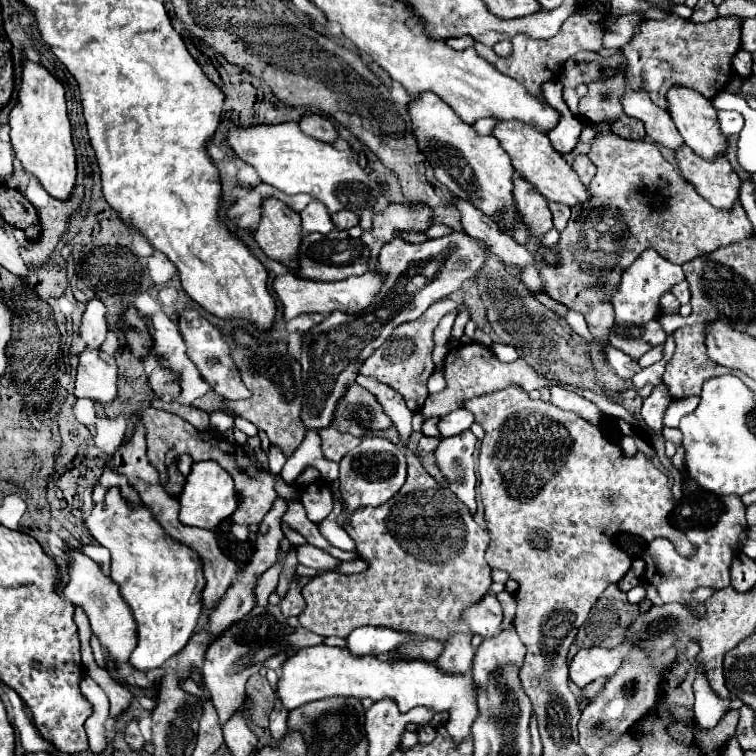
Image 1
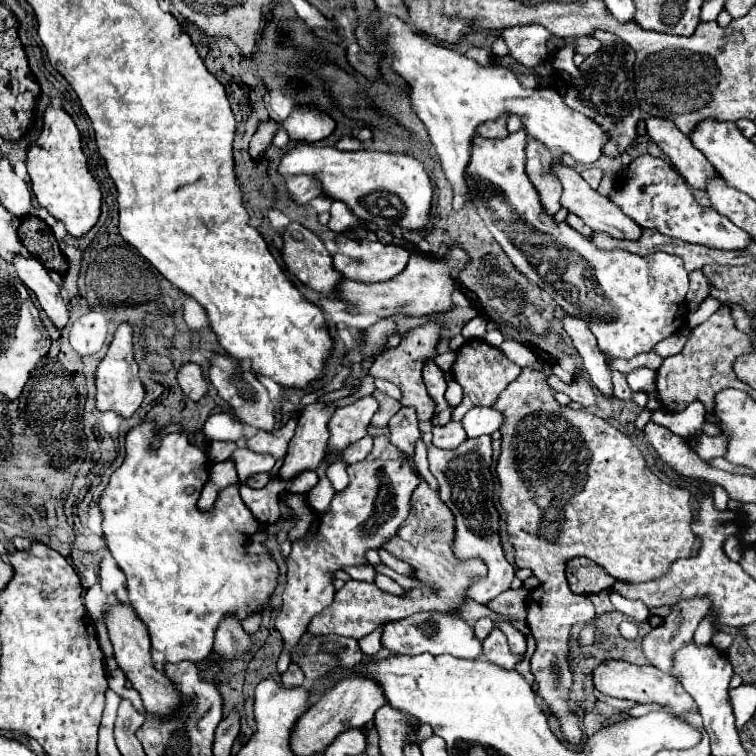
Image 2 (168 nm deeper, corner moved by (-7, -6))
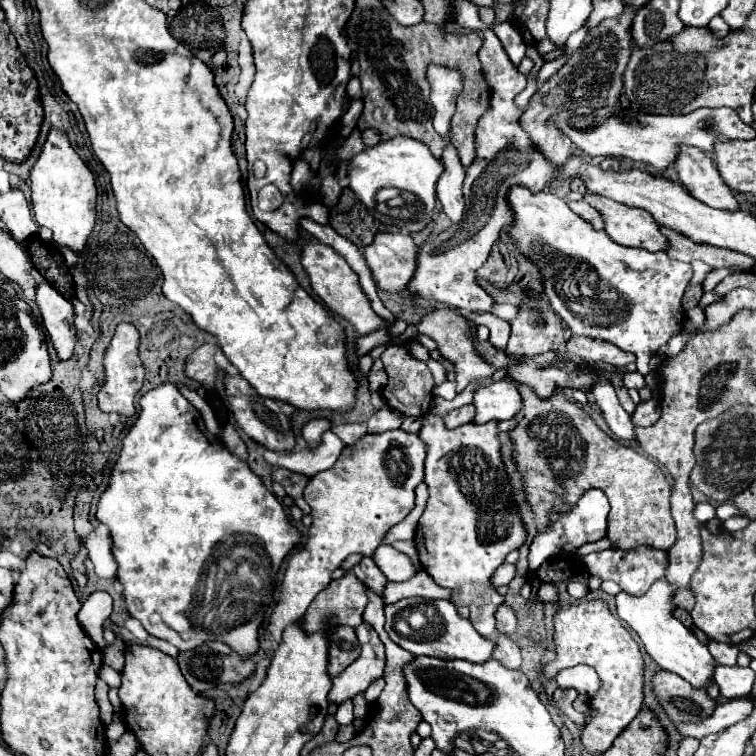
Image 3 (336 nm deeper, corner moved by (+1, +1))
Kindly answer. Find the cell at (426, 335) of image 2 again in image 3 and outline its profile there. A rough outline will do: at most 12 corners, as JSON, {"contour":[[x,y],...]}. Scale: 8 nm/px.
{"contour":[[402,346],[380,358],[382,398],[402,416],[430,410],[432,372]]}

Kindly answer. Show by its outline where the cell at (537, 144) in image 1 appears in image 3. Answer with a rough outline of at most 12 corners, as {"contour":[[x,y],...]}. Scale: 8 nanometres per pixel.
{"contour":[[594,194],[616,244],[668,250],[652,214]]}

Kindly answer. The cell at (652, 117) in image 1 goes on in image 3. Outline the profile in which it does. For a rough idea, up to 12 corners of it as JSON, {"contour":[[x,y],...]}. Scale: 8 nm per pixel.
{"contour":[[688,150],[674,168],[700,202],[740,210],[714,162]]}

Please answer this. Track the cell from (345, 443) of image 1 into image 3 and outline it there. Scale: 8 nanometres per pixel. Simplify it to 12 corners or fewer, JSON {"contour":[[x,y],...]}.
{"contour":[[340,424],[332,432],[352,444],[368,434],[364,424]]}

